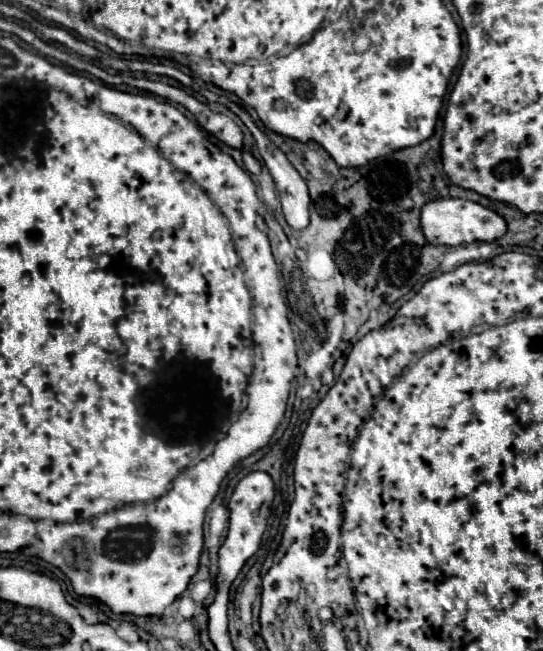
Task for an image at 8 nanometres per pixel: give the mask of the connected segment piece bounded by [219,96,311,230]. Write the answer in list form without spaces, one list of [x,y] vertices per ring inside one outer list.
[[[223,96],[222,99],[219,98],[219,101],[220,100],[223,100],[223,104],[225,104],[229,110],[233,110],[233,112],[243,120],[243,124],[245,124],[245,126],[249,128],[249,132],[255,136],[255,142],[257,142],[257,148],[259,148],[259,152],[261,152],[261,158],[263,158],[265,166],[269,168],[269,172],[271,172],[271,176],[273,176],[273,180],[275,180],[275,186],[277,186],[277,192],[279,192],[279,198],[281,198],[281,206],[283,206],[283,216],[285,216],[285,220],[287,220],[287,224],[289,224],[291,228],[295,228],[295,230],[305,228],[305,226],[309,224],[309,204],[311,204],[309,190],[307,190],[307,182],[305,182],[305,180],[301,178],[301,174],[291,166],[291,162],[287,160],[287,156],[285,156],[277,146],[271,146],[269,138],[261,132],[257,124],[253,122],[253,118],[245,112],[245,108],[241,108],[239,104],[231,102],[227,96]]]

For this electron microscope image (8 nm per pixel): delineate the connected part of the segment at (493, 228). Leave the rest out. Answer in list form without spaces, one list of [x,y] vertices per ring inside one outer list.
[[[437,198],[421,208],[421,230],[427,242],[433,246],[459,246],[465,242],[477,242],[477,240],[491,242],[495,238],[501,238],[507,226],[499,214],[477,202],[461,198]]]

